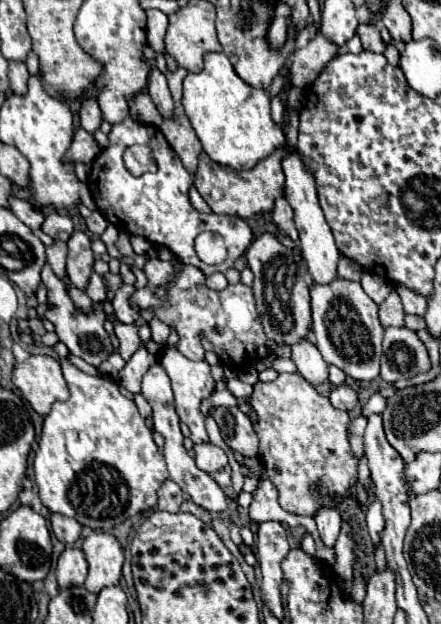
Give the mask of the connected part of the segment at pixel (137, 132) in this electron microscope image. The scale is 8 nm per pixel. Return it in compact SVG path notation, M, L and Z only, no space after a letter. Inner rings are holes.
M125 118L123 122L113 126L113 130L109 132L109 146L93 160L91 174L89 174L89 188L93 192L97 210L103 212L103 216L107 216L107 220L113 226L123 228L123 232L131 236L143 236L153 244L161 244L169 248L183 264L197 266L205 276L209 276L211 272L225 272L251 244L253 240L251 228L241 218L235 218L235 216L219 216L219 214L213 216L213 214L197 212L189 202L191 184L193 184L193 174L189 174L183 168L179 156L165 140L161 130L149 124L141 124L133 118ZM135 144L151 148L151 158L157 164L157 172L143 174L137 178L125 168L123 152ZM205 230L217 232L225 240L227 258L217 266L209 266L201 262L195 254L193 242Z

